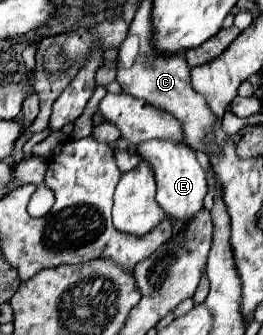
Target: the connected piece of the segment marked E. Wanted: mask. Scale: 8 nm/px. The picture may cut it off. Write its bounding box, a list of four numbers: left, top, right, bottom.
[137,141,207,221]

